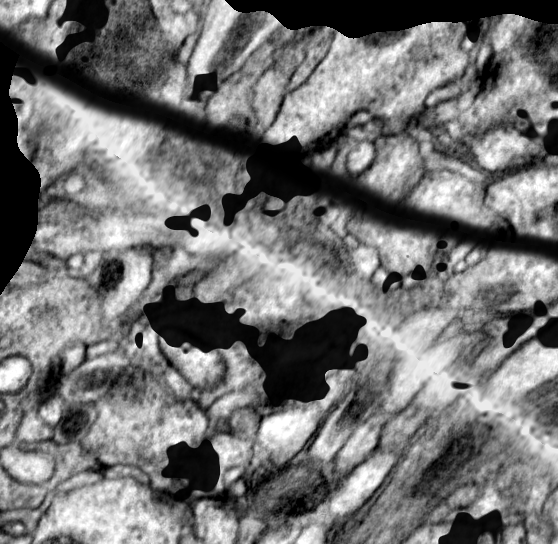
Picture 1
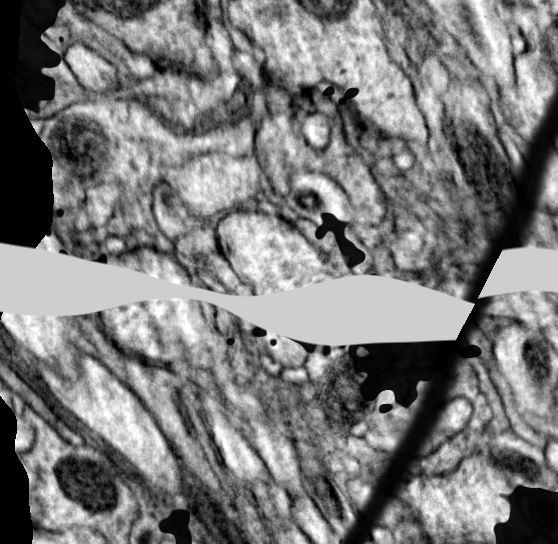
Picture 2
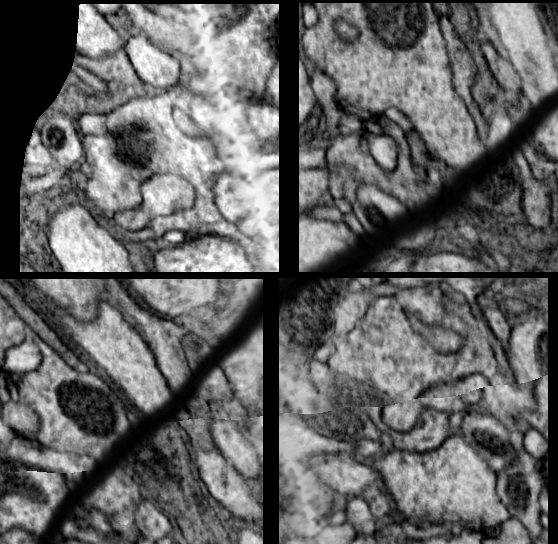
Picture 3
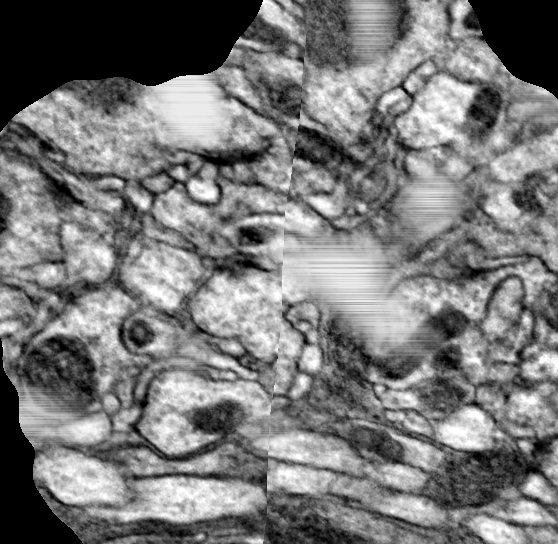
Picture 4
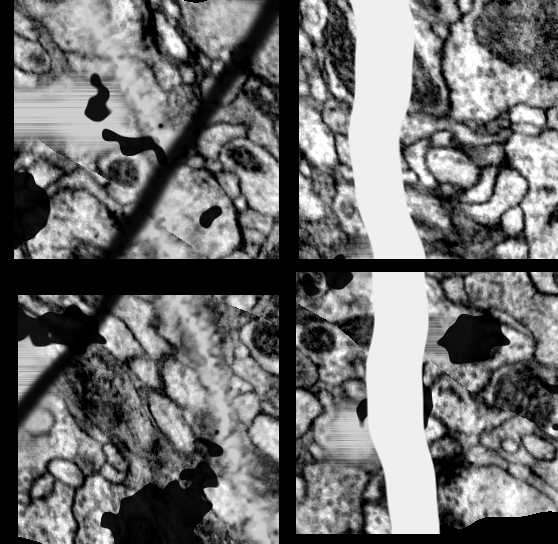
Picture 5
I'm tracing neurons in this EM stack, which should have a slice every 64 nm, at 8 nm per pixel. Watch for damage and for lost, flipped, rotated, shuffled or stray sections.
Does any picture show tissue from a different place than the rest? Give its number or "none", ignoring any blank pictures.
none

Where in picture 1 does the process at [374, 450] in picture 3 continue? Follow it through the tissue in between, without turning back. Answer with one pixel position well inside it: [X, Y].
[244, 423]

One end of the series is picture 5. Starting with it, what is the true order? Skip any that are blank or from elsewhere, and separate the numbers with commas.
5, 4, 1, 2, 3

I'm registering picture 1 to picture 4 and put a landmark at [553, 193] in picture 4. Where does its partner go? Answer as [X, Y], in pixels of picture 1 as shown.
[85, 277]

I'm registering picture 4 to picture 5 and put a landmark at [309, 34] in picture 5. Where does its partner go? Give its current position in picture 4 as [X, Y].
[235, 97]

